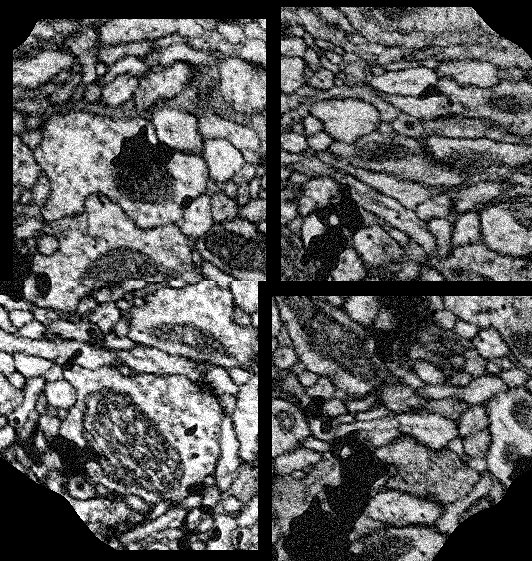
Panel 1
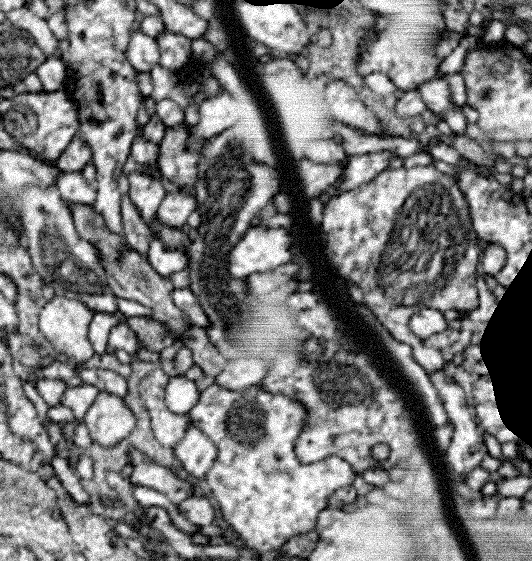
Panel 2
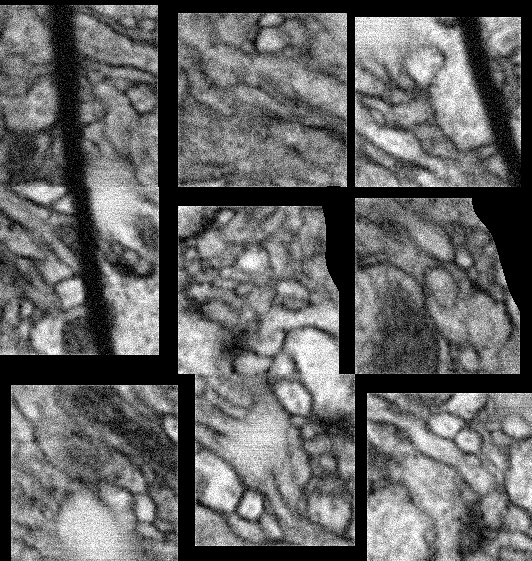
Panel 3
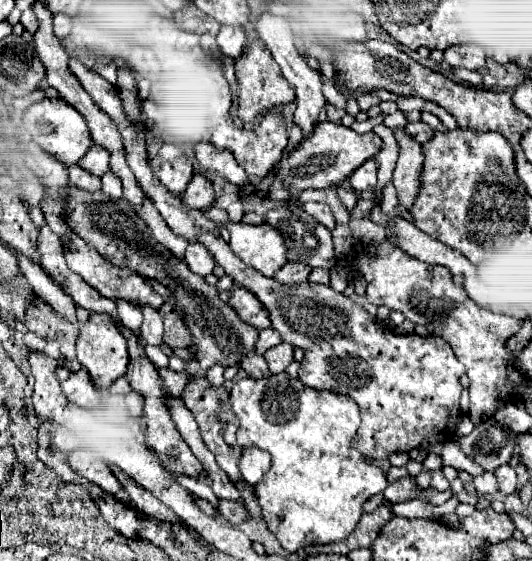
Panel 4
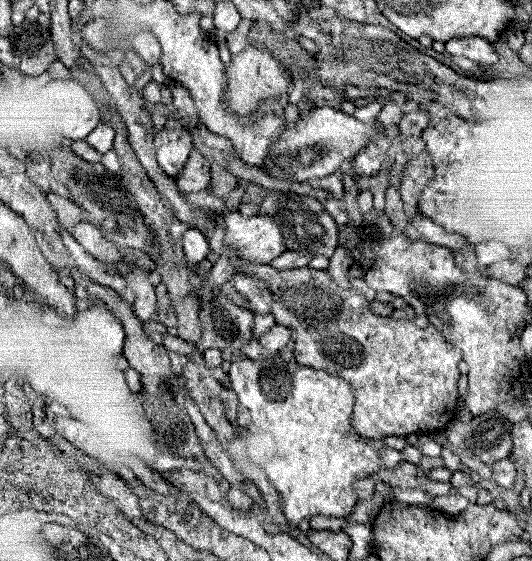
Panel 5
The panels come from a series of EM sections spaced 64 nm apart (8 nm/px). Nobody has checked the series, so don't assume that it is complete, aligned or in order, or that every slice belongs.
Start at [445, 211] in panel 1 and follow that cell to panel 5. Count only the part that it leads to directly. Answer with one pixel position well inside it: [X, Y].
[82, 149]

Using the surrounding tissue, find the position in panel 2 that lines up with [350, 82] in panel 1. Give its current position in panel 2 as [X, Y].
[40, 348]

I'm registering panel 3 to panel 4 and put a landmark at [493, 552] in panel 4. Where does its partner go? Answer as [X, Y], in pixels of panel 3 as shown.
[260, 331]

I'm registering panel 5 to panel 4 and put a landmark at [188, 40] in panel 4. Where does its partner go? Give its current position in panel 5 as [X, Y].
[187, 22]

